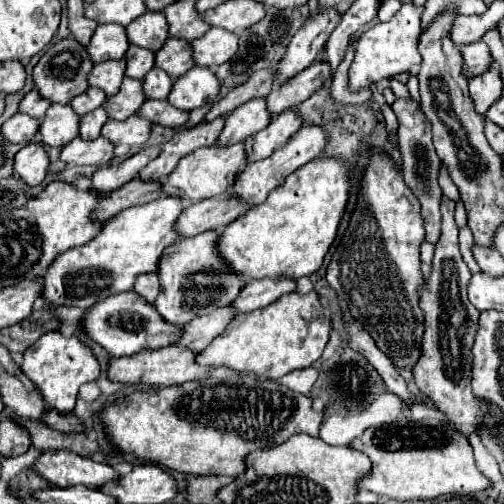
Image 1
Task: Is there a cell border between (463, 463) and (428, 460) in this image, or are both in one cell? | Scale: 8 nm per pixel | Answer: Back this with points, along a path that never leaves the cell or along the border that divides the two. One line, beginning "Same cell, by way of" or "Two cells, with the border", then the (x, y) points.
Same cell, by way of (446, 461)

